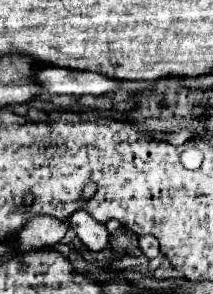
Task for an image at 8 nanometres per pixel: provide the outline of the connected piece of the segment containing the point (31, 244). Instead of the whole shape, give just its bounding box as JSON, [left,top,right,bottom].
[19,216,69,254]

